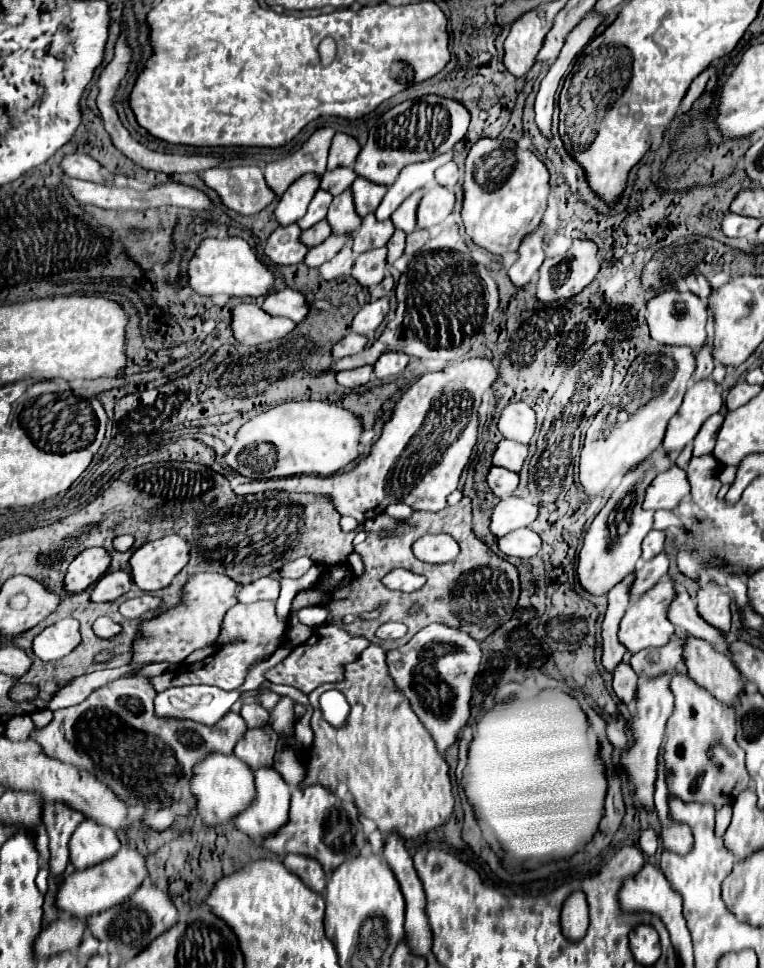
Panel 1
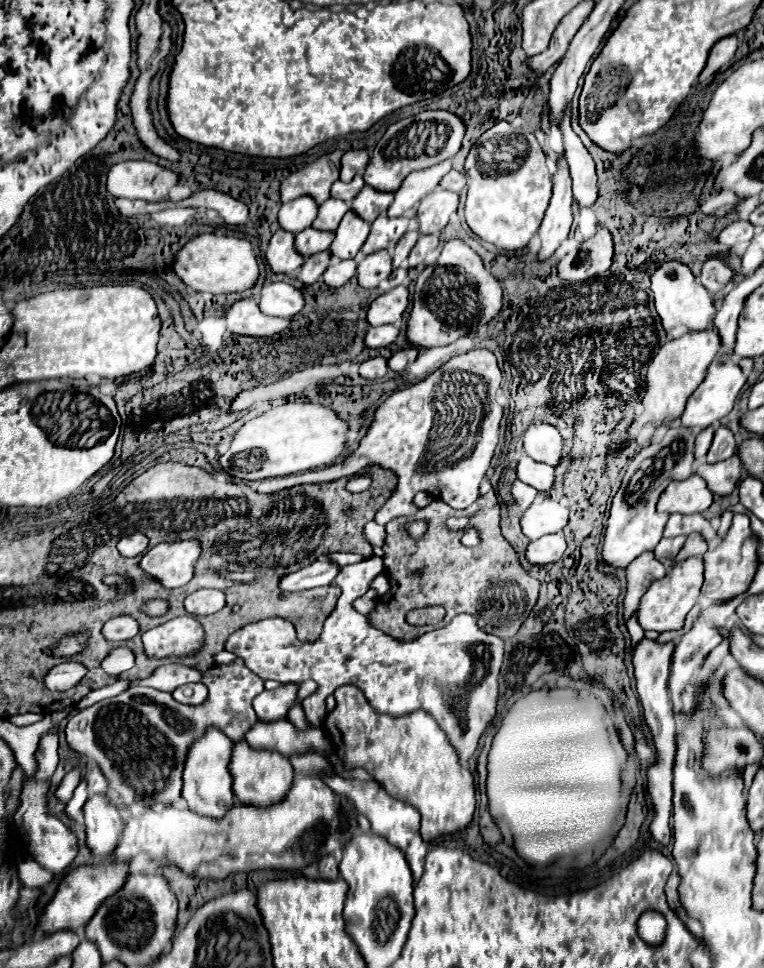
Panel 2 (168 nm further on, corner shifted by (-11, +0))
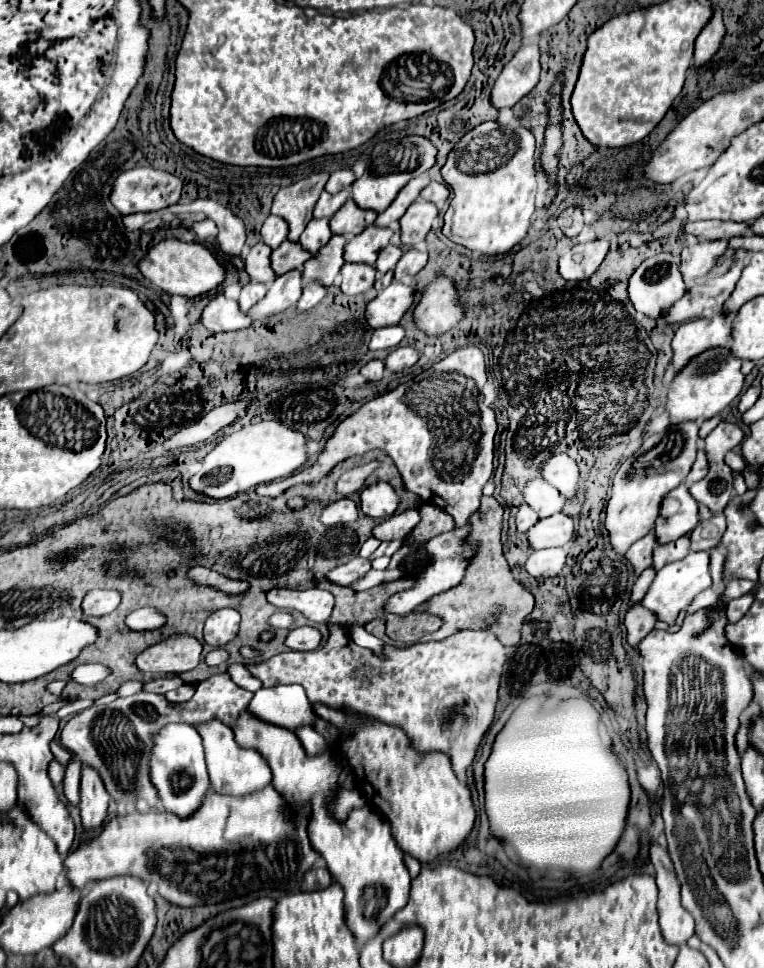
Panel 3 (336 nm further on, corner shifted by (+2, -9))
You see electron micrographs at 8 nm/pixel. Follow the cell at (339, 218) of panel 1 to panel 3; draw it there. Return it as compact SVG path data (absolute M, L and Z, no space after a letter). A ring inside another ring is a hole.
M331 236L331 240L305 262L303 280L319 282L325 288L329 288L345 262L343 260L345 242L347 242L345 236Z

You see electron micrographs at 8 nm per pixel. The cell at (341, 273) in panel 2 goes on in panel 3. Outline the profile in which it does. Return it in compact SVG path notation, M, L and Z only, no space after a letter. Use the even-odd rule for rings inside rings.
M317 282L305 284L305 286L303 286L303 296L301 296L299 302L297 302L297 310L299 310L299 312L311 310L313 306L317 306L317 304L321 302L321 298L325 296L325 292L327 292L327 290L325 290L321 284L317 284Z

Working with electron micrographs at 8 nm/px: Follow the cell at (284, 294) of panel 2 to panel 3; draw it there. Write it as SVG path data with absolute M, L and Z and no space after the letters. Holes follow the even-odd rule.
M247 284L241 290L239 296L239 306L243 312L247 312L251 306L255 306L259 302L259 288L265 288L265 284Z

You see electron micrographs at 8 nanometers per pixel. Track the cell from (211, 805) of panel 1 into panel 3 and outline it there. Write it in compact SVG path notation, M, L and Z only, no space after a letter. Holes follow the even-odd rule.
M167 724L167 728L155 734L155 744L151 750L151 784L159 792L159 798L167 812L179 818L191 816L209 788L209 776L205 770L203 744L197 730L189 724Z

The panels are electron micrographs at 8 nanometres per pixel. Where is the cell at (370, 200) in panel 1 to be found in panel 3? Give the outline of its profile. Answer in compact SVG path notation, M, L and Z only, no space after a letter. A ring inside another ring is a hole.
M347 200L347 204L343 204L343 208L339 208L339 212L335 212L335 216L331 218L331 232L343 234L345 238L353 238L363 232L363 228L371 226L375 218L375 212L363 210L353 200Z

